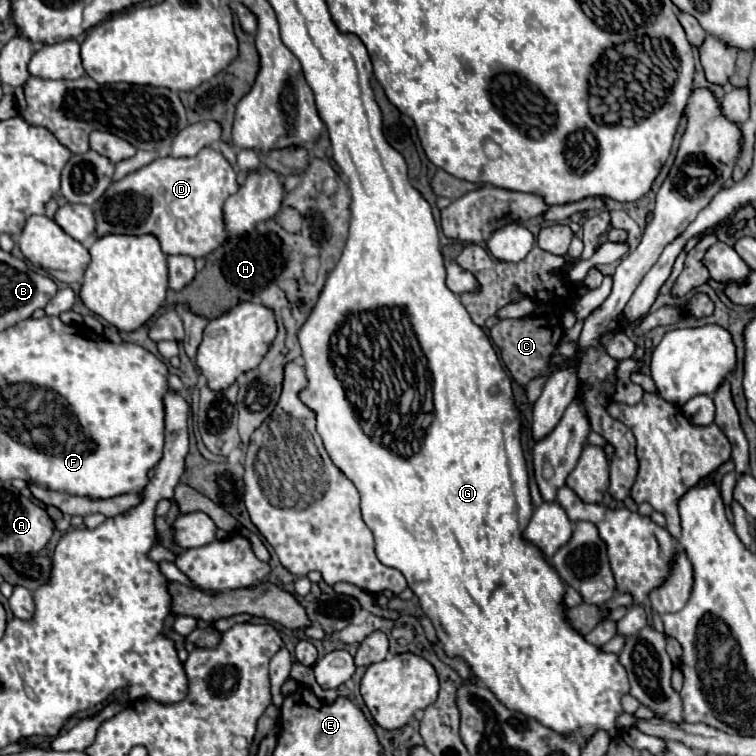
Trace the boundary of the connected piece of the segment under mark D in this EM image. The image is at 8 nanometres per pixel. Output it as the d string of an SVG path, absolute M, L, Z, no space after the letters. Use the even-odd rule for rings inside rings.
M205 146L193 158L157 158L123 180L113 182L105 196L93 204L97 216L95 236L105 236L105 232L133 232L137 236L149 232L161 240L165 254L207 256L225 242L221 208L237 188L233 166L211 146Z

